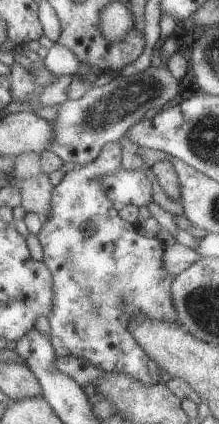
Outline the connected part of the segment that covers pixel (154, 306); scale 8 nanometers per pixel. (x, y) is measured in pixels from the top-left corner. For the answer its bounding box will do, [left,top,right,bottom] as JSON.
[37,142,182,387]

